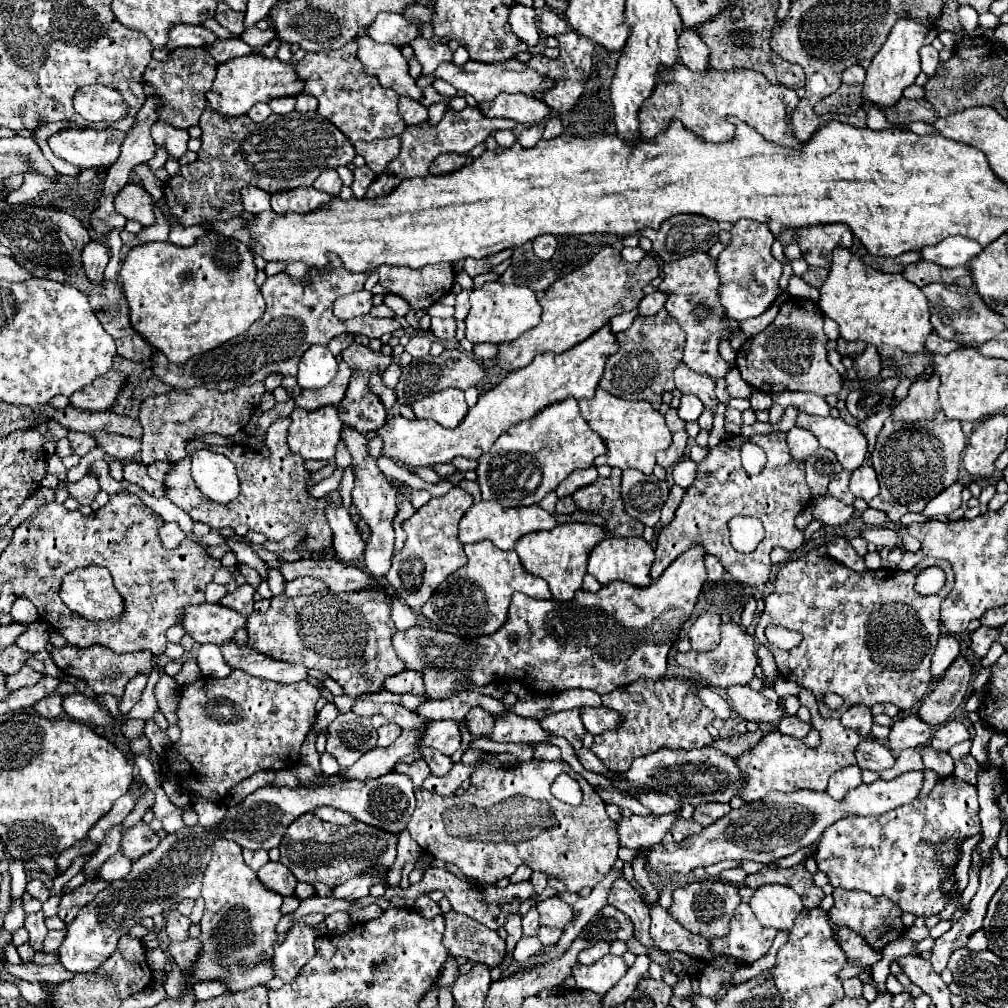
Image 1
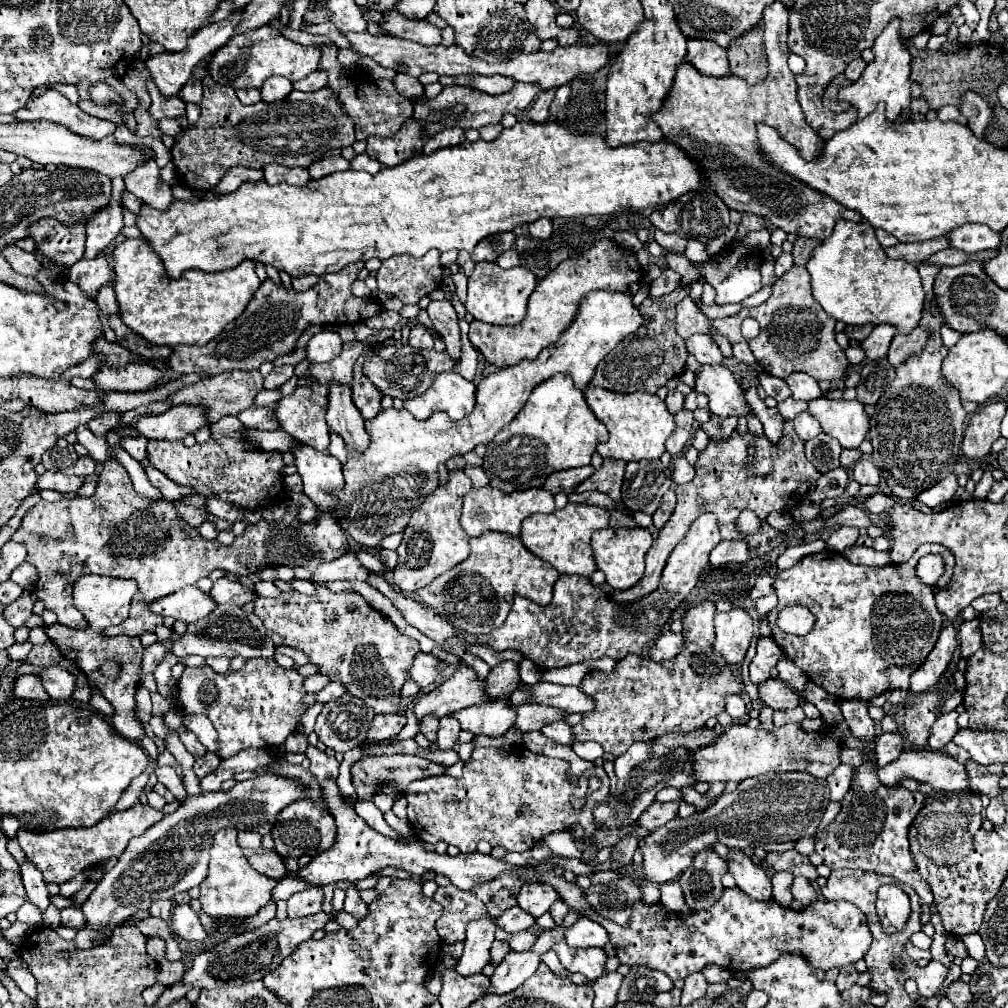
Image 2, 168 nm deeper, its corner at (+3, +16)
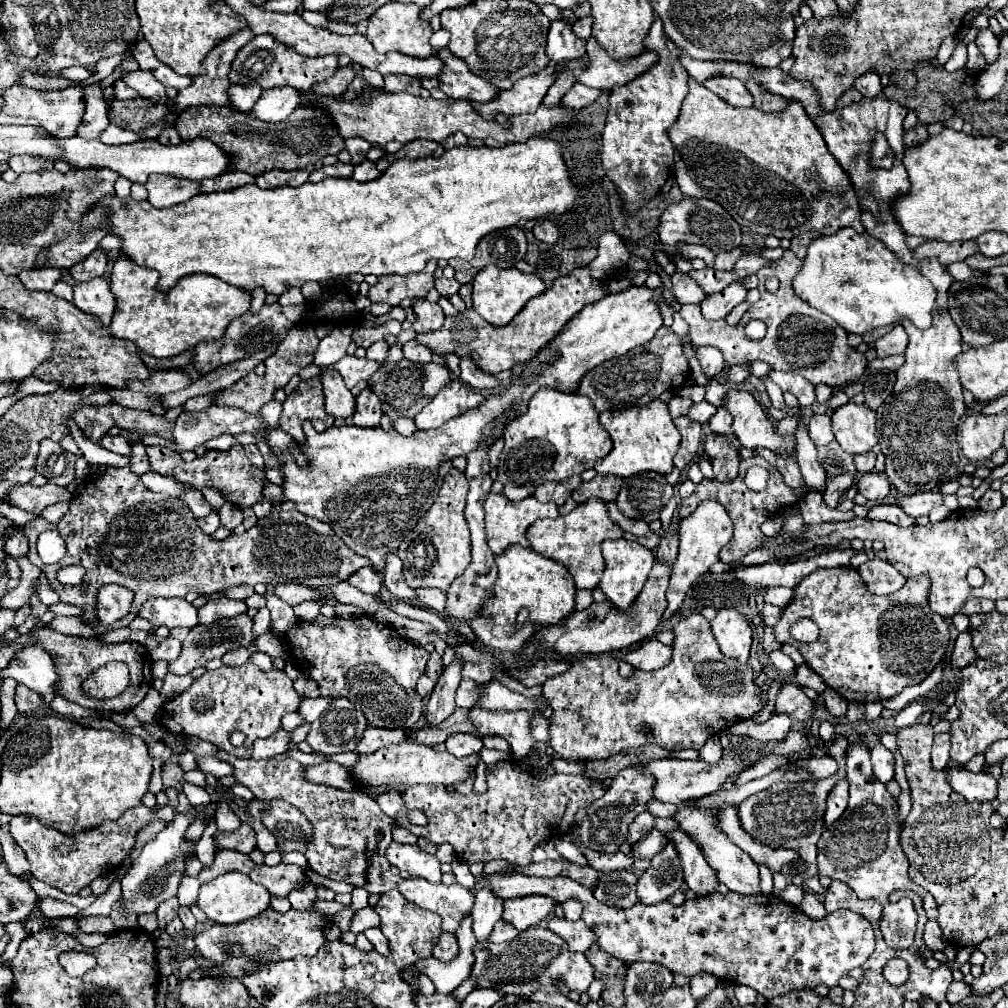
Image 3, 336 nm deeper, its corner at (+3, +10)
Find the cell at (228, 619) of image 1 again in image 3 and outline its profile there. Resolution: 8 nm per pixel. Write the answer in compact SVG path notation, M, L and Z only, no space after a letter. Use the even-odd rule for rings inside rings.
M149 598L139 612L141 618L149 620L153 628L193 628L197 626L197 610L185 598Z

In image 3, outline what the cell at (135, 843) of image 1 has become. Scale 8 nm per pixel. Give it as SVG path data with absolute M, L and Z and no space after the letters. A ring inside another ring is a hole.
M143 804L133 806L127 810L119 820L107 820L101 826L77 834L61 834L55 828L41 826L35 818L25 818L25 816L15 816L11 820L11 836L15 842L23 848L29 864L31 864L31 874L65 892L65 894L79 894L81 888L89 886L95 878L107 876L113 870L121 866L121 862L131 854L135 846L135 838L141 832L143 826L147 826L153 820L173 820L175 812L171 806L163 806L161 810L153 812L153 808L147 808Z

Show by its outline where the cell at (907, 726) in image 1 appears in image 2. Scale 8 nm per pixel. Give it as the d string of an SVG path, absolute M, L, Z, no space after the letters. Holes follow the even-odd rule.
M901 730L879 734L879 736L875 738L877 764L879 764L879 766L885 766L885 764L893 762L893 760L903 752L903 744L905 744L905 738L903 738L903 732L901 732Z

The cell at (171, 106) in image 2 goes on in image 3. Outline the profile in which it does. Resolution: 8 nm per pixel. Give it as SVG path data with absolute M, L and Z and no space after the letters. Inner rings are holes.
M129 72L125 76L121 76L121 80L131 86L133 90L137 90L143 98L155 100L155 102L167 102L167 94L165 94L165 86L161 82L155 80L155 76L151 72Z

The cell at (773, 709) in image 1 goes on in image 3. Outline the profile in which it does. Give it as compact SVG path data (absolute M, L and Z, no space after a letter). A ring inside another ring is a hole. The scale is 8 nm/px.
M785 684L777 692L777 714L787 714L793 720L807 722L815 714L815 702L807 698L797 684Z

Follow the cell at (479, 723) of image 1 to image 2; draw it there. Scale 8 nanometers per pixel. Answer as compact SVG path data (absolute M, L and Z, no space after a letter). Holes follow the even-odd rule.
M499 662L495 668L491 668L489 676L485 678L485 696L489 696L491 700L501 698L501 696L509 696L519 684L519 672L517 672L517 664L513 662Z

